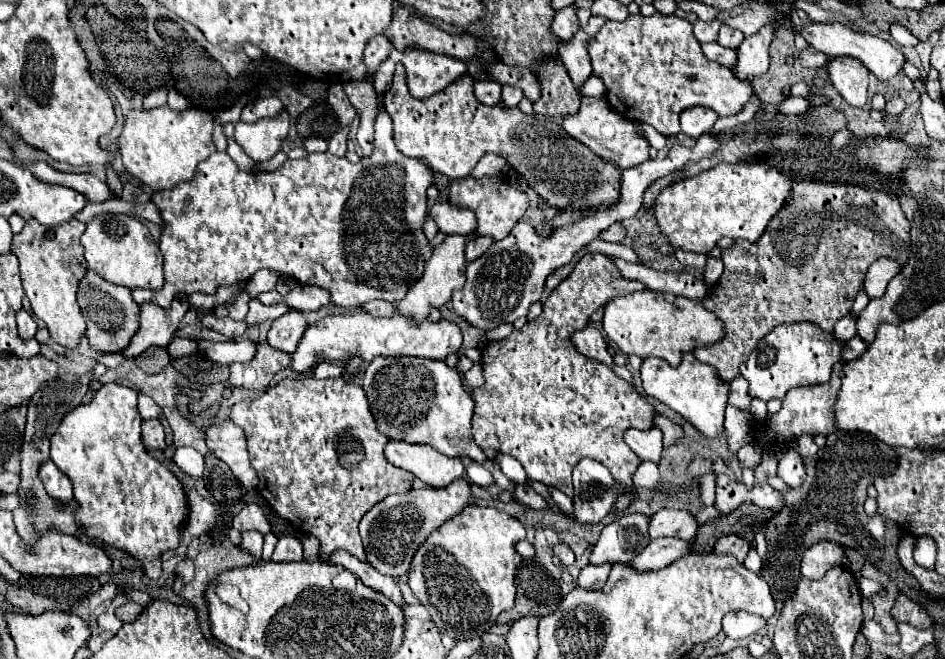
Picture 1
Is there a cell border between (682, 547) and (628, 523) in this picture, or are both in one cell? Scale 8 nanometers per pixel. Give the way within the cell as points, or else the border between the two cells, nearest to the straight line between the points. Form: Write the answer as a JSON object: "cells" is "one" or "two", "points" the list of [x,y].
{"cells":"two","points":[[630,563],[643,551],[643,548],[646,548],[651,543],[652,539]]}

